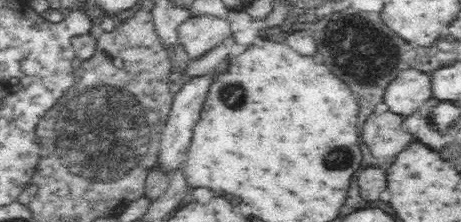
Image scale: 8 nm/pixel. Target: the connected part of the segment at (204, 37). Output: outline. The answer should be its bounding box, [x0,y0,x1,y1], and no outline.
[178,16,232,61]

